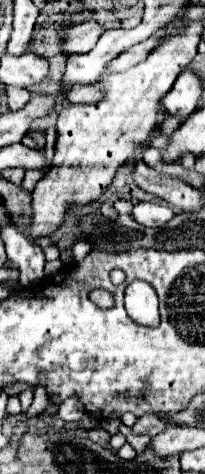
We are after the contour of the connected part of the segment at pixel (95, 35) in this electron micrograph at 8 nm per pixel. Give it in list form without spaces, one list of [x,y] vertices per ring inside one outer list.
[[[84,22],[84,26],[70,26],[66,30],[66,34],[60,38],[62,52],[66,56],[86,54],[96,46],[100,34],[102,34],[102,28],[98,28],[98,24],[94,24],[94,22]]]

